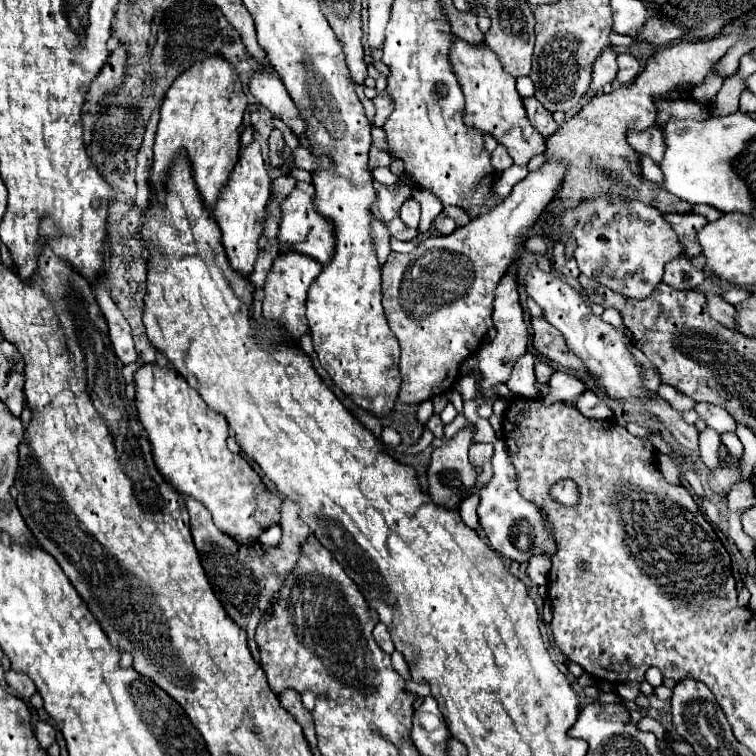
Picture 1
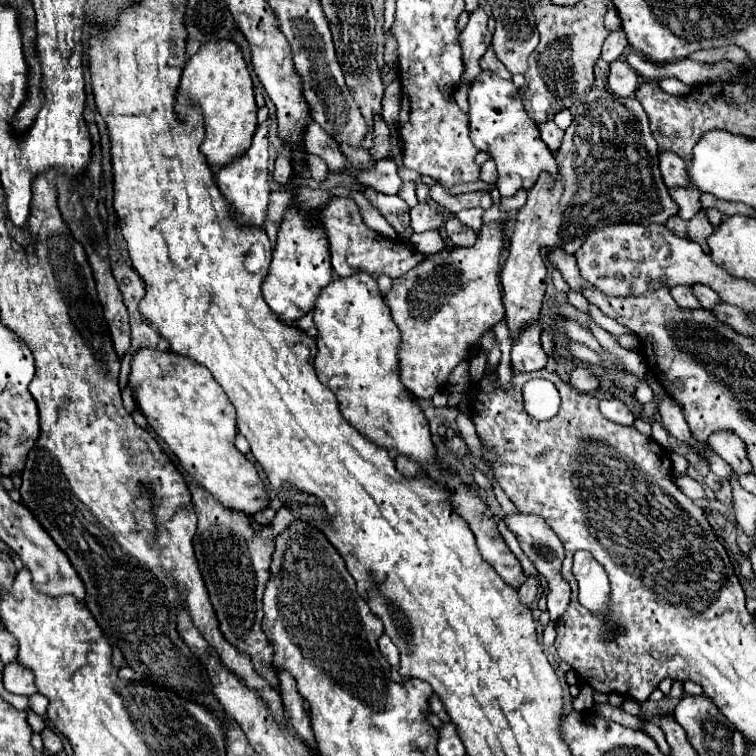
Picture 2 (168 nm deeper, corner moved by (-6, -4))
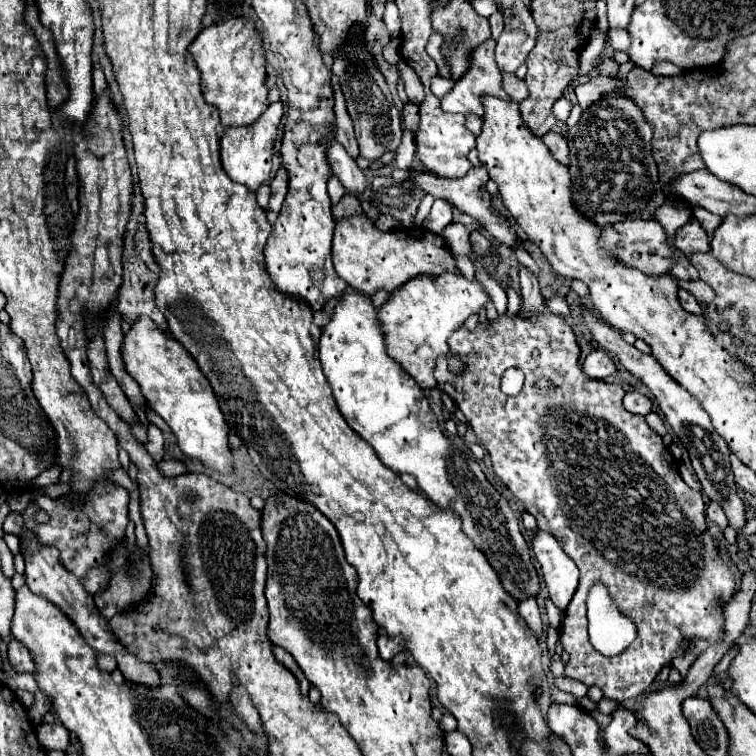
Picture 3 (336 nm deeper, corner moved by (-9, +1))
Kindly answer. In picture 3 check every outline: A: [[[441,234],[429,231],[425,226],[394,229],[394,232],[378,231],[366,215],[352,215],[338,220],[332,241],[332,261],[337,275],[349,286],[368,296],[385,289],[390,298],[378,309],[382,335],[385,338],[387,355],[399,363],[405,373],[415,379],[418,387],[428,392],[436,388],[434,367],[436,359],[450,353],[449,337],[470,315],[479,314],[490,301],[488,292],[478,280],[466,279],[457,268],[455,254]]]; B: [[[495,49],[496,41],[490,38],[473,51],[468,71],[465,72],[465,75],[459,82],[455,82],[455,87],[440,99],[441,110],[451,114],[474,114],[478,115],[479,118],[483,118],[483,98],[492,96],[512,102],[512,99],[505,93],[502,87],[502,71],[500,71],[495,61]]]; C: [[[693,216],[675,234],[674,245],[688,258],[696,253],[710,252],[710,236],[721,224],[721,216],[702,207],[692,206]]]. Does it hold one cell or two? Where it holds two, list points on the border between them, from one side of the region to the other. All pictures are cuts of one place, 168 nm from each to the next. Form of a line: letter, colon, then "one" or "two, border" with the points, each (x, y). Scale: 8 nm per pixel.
A: two, border (460, 272), (447, 271), (436, 277), (427, 275), (415, 276), (397, 288), (390, 296)
B: one
C: two, border (692, 217), (701, 226), (710, 235)

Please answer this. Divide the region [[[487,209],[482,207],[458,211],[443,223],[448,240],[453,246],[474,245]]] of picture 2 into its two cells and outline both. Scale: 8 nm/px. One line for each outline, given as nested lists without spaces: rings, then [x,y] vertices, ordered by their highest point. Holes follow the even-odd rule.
[[[482,207],[469,208],[458,211],[458,213],[455,215],[460,219],[460,222],[462,222],[462,224],[465,224],[465,226],[469,228],[472,228],[474,232],[479,233],[479,229],[481,229],[483,221],[483,216],[485,216],[486,211],[487,209]]]
[[[452,215],[443,223],[448,240],[453,246],[469,247],[474,245],[477,239],[477,232],[460,222],[456,215]]]

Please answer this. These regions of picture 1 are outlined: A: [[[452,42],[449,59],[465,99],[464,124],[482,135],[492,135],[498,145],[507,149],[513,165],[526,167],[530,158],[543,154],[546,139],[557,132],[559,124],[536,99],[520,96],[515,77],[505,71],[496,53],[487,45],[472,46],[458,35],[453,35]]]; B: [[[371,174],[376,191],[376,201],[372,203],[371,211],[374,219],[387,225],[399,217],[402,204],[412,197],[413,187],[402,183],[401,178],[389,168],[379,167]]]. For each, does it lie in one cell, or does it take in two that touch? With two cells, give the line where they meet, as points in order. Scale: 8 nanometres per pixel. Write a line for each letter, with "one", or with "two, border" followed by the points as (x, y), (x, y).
A: two, border (523, 99), (523, 108), (527, 119), (545, 139)
B: two, border (373, 181), (375, 180), (388, 186), (398, 186), (403, 183)

